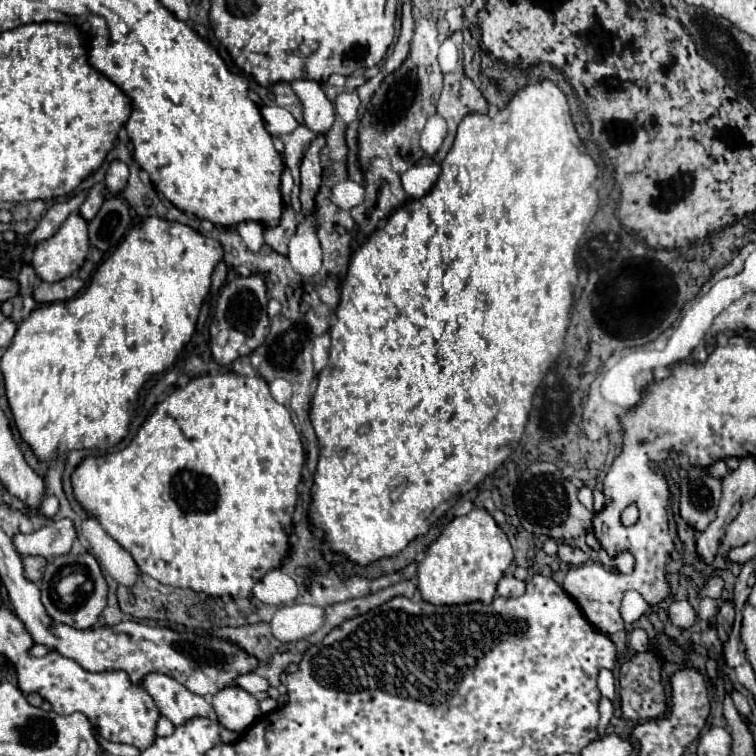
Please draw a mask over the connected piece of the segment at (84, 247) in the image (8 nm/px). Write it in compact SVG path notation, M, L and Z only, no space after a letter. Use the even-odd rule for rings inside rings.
M73 213L65 219L61 229L47 241L37 243L31 265L43 281L61 281L73 275L85 261L89 251L87 221Z

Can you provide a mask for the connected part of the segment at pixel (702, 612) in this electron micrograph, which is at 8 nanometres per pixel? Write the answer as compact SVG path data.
M701 599L699 603L699 619L711 621L717 615L717 601L715 599Z

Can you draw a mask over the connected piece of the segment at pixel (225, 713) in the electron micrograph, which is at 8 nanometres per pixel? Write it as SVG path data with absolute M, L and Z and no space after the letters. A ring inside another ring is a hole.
M225 687L213 697L217 721L235 733L247 731L259 717L259 701L241 687Z

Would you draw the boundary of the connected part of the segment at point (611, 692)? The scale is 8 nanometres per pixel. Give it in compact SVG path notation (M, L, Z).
M607 669L599 673L599 691L603 697L615 701L615 681L613 681L613 673Z

